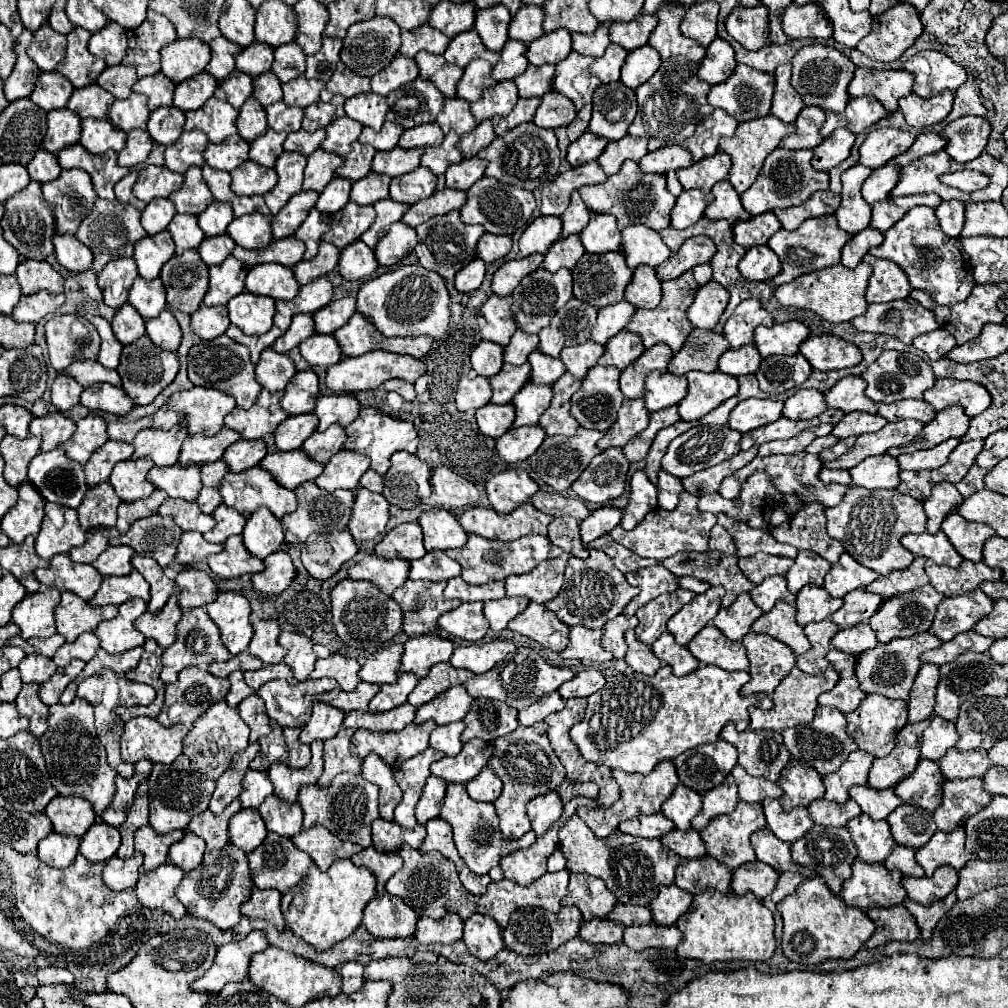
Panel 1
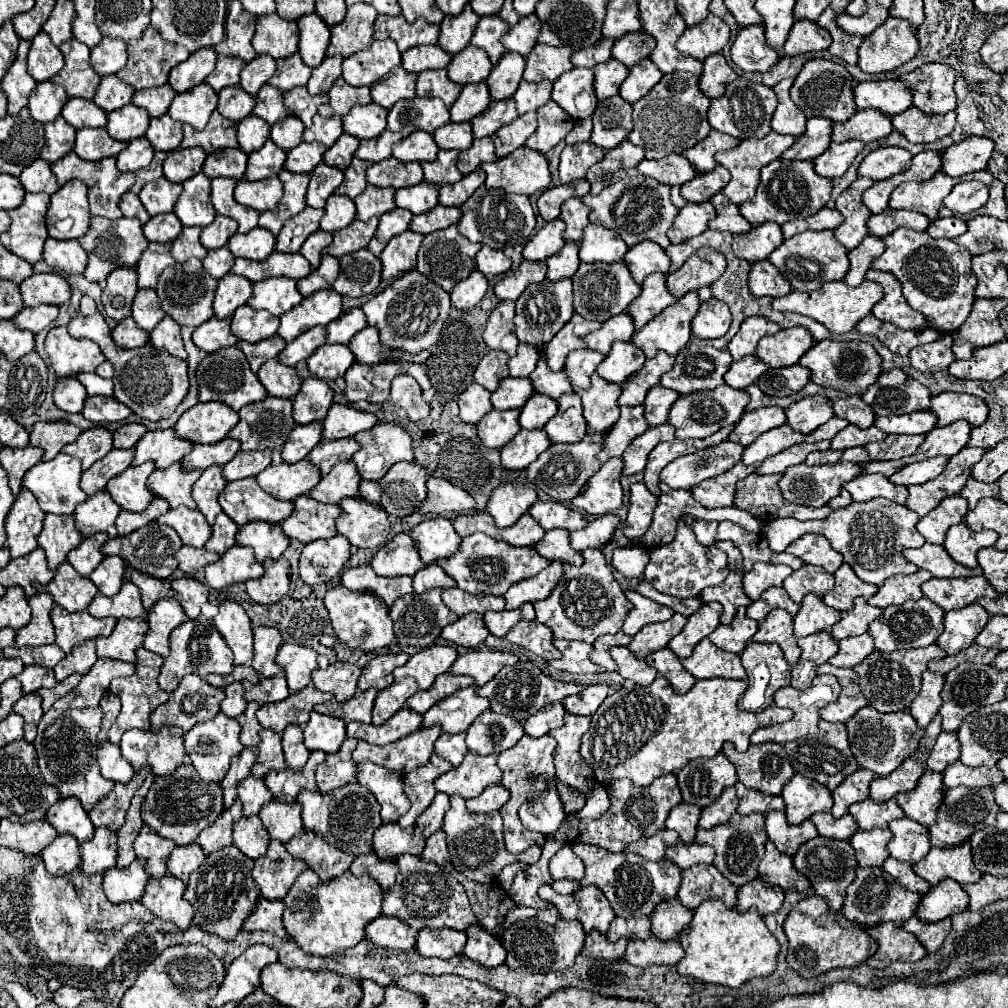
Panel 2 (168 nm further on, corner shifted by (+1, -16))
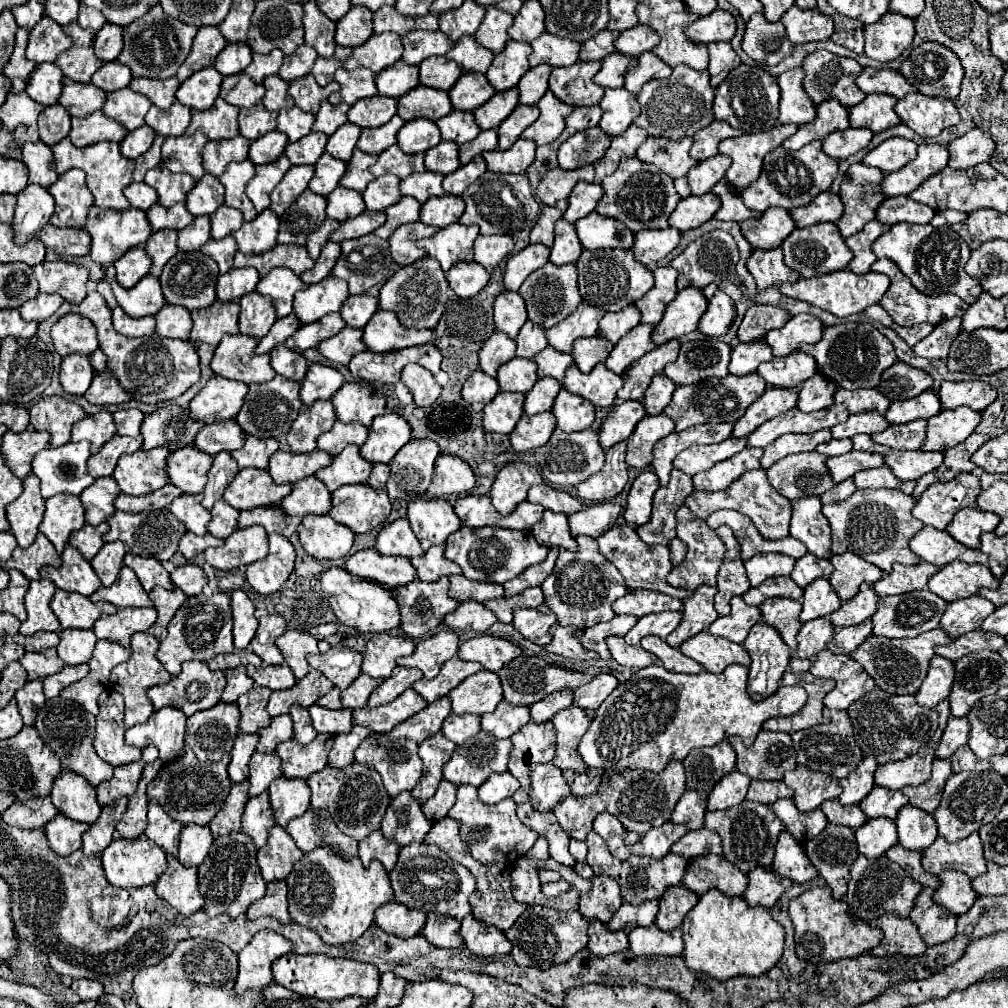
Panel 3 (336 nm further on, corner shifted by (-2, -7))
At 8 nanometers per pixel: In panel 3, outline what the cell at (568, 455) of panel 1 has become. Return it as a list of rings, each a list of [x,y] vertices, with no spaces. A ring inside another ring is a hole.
[[[556,429],[550,441],[534,451],[534,457],[542,467],[542,477],[552,487],[574,487],[600,471],[604,465],[604,449],[598,443],[598,433],[592,429],[584,429],[580,433],[564,433]]]

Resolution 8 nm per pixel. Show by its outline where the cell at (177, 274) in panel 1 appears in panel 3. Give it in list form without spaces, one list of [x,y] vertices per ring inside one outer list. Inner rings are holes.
[[[178,251],[164,265],[164,271],[160,275],[162,293],[164,293],[166,303],[182,305],[188,311],[204,309],[204,307],[210,307],[214,303],[214,299],[216,299],[216,281],[218,281],[218,265],[214,263],[214,259],[206,257],[202,251],[196,251],[196,253]]]

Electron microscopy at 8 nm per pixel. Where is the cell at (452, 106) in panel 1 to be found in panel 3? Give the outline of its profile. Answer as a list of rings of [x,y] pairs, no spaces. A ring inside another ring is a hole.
[[[452,111],[446,117],[438,119],[436,125],[442,133],[442,139],[454,141],[458,145],[472,141],[480,133],[480,129],[474,123],[474,115],[468,111]]]

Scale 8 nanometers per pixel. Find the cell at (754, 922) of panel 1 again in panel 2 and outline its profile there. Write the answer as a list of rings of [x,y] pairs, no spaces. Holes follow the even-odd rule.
[[[705,900],[695,910],[687,932],[683,930],[679,934],[679,942],[685,956],[677,964],[677,972],[729,988],[739,988],[743,982],[757,976],[769,976],[775,970],[779,954],[777,938],[767,930],[757,912],[737,912],[725,908],[721,900]]]

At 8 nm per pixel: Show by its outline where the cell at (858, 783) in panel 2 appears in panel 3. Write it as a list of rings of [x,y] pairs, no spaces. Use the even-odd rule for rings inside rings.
[[[872,755],[864,757],[858,767],[844,779],[840,779],[842,785],[842,795],[840,795],[840,803],[842,805],[854,805],[860,803],[874,787],[874,771],[876,771],[878,763]]]

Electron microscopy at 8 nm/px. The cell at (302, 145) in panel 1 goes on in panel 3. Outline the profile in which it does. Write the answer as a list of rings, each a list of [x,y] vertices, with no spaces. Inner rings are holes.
[[[310,133],[300,141],[288,143],[284,153],[292,165],[314,165],[324,153],[326,139],[328,137],[324,133]]]

